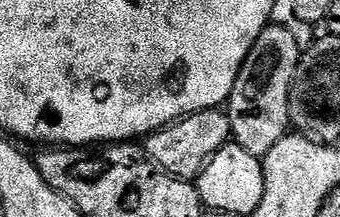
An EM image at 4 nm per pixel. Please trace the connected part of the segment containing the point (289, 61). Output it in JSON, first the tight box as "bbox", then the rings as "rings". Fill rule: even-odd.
{"bbox":[226,23,302,158],"rings":[[[269,23],[262,34],[258,34],[258,42],[254,42],[234,82],[234,90],[226,101],[232,140],[242,145],[250,154],[261,158],[274,150],[283,136],[289,135],[288,96],[292,92],[292,79],[296,77],[302,55],[302,45],[298,42],[295,31],[276,23]]]}

